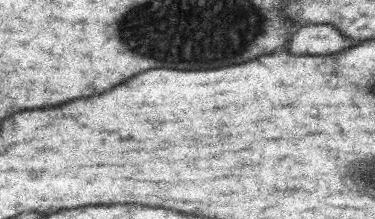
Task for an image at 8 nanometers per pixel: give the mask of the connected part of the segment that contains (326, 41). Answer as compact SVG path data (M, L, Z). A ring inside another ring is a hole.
M306 25L295 29L286 51L297 55L322 56L353 47L335 25Z

